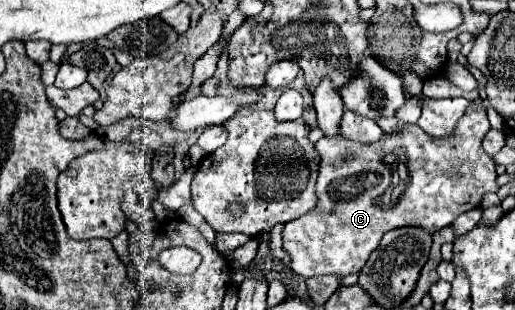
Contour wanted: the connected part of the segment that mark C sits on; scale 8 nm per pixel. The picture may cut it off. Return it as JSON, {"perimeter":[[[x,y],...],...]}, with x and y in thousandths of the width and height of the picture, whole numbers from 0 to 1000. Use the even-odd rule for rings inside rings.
{"perimeter":[[[915,329],[887,394],[883,419],[868,445],[841,445],[821,432],[806,400],[783,400],[775,426],[748,432],[736,465],[697,465],[666,439],[623,445],[612,477],[623,503],[616,632],[619,652],[604,690],[565,710],[550,735],[550,800],[565,826],[565,865],[588,890],[674,890],[697,884],[709,858],[717,819],[736,794],[748,748],[779,729],[814,729],[829,748],[849,748],[876,729],[887,697],[918,671],[934,671],[938,632],[946,619],[965,619],[961,523],[934,477],[934,432],[950,419],[946,355],[934,329]]]}

